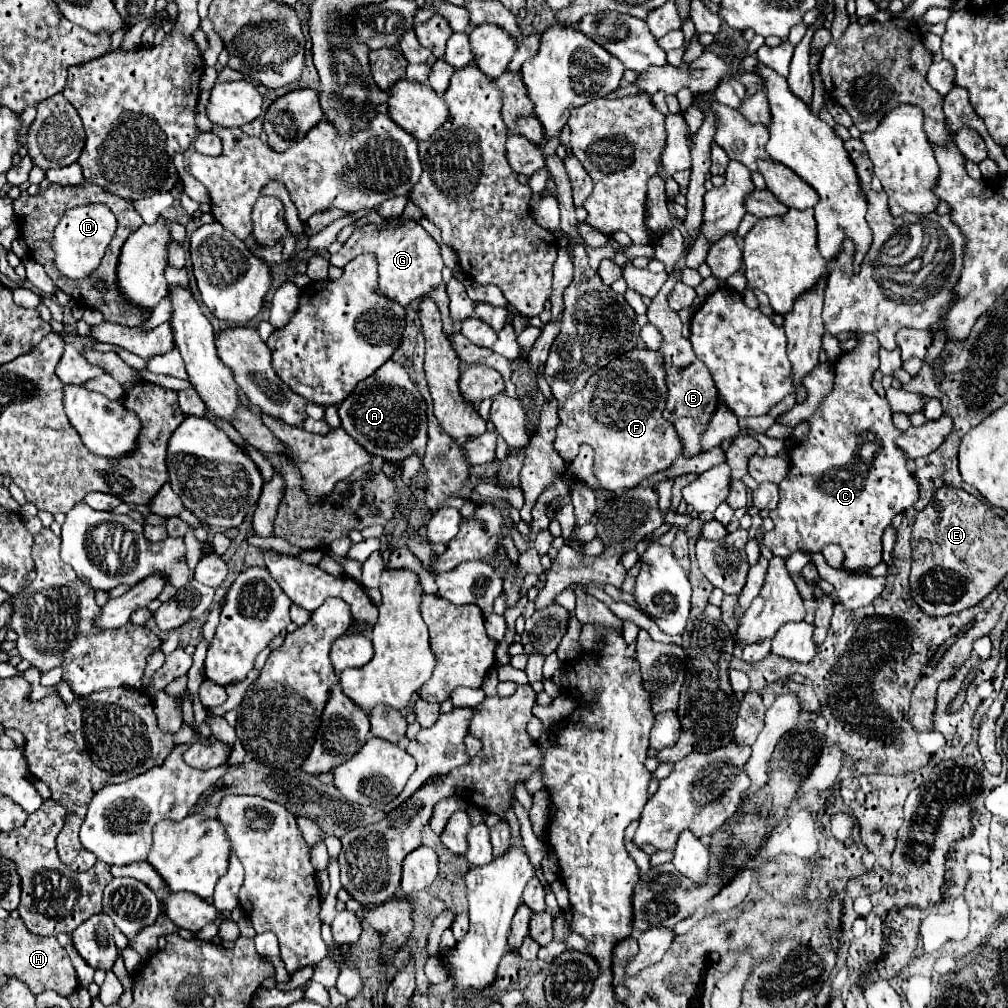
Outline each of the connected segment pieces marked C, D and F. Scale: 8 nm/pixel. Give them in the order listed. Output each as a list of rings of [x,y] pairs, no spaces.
[[[859,334],[859,344],[855,350],[843,354],[837,362],[835,362],[835,386],[833,386],[833,392],[821,402],[819,410],[807,420],[809,422],[809,436],[805,442],[799,442],[791,448],[791,470],[789,470],[789,476],[779,484],[779,492],[781,492],[781,500],[777,504],[775,510],[769,512],[769,518],[773,520],[775,528],[773,528],[773,534],[775,534],[775,540],[769,540],[769,532],[763,536],[765,540],[765,546],[771,548],[771,552],[775,556],[781,556],[781,558],[789,558],[793,552],[807,552],[807,554],[815,554],[815,552],[821,552],[825,546],[829,544],[837,544],[843,548],[845,552],[845,560],[843,560],[843,568],[845,570],[855,570],[855,568],[861,568],[861,566],[877,566],[881,562],[881,552],[883,552],[883,546],[881,546],[881,538],[883,538],[883,532],[887,530],[887,526],[891,524],[891,520],[905,512],[909,506],[913,506],[919,498],[919,484],[917,480],[911,476],[911,472],[907,470],[907,460],[905,460],[905,454],[901,452],[901,448],[897,446],[897,438],[903,434],[895,424],[893,424],[893,410],[889,406],[889,402],[885,398],[881,398],[873,388],[871,388],[871,378],[873,378],[873,372],[879,368],[879,342],[875,336],[871,334]]]
[[[85,204],[65,212],[53,232],[53,242],[51,242],[55,252],[53,264],[57,272],[61,272],[65,278],[71,278],[71,280],[87,278],[99,266],[105,254],[105,248],[109,246],[115,234],[115,226],[117,226],[117,220],[113,212],[103,204]]]
[[[633,348],[625,356],[619,356],[595,372],[581,392],[567,398],[563,410],[559,412],[561,424],[557,426],[557,438],[553,446],[563,460],[573,460],[577,456],[579,444],[589,444],[595,450],[595,476],[605,490],[619,492],[623,488],[635,488],[647,476],[667,470],[683,456],[681,436],[677,436],[673,424],[663,418],[665,394],[665,362],[661,360],[661,352]]]

